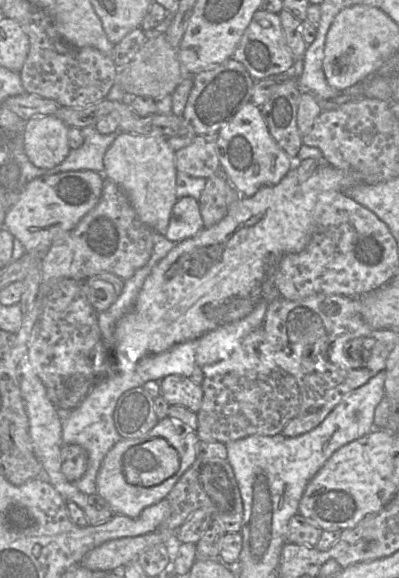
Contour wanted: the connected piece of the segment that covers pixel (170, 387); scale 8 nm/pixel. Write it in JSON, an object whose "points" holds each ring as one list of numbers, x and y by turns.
{"points":[[169,375,159,381,160,395,169,405,181,405,197,413,203,401,201,384,183,375]]}

